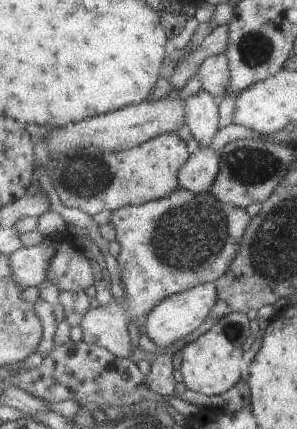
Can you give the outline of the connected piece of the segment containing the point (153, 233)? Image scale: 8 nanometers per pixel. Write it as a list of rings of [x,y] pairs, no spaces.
[[[183,187],[179,188],[176,192],[173,192],[165,199],[153,200],[140,206],[127,206],[115,211],[111,223],[117,231],[117,240],[119,243],[121,243],[121,247],[123,249],[118,260],[121,268],[122,280],[127,288],[127,297],[121,302],[113,301],[108,306],[99,306],[98,308],[93,308],[85,316],[85,319],[82,323],[82,328],[86,333],[84,341],[93,345],[103,346],[104,348],[109,349],[109,351],[112,351],[115,355],[118,355],[122,358],[127,358],[129,360],[129,357],[133,355],[133,351],[135,351],[136,348],[136,346],[133,345],[133,341],[131,341],[131,333],[129,333],[129,321],[134,321],[134,324],[137,327],[137,323],[142,323],[146,327],[149,315],[151,315],[151,312],[162,301],[168,300],[169,298],[179,295],[180,293],[185,293],[190,289],[196,288],[198,285],[215,283],[217,280],[220,280],[223,276],[227,275],[227,272],[232,268],[233,261],[235,261],[236,257],[240,255],[242,241],[248,233],[248,229],[252,224],[253,218],[254,217],[252,213],[249,213],[248,208],[242,208],[241,206],[223,203],[222,201],[219,201],[211,192],[206,194],[196,194],[195,192],[189,191]]]

